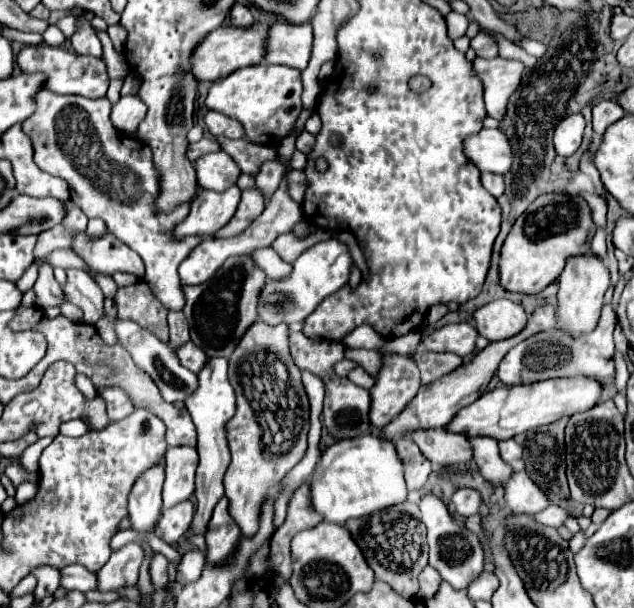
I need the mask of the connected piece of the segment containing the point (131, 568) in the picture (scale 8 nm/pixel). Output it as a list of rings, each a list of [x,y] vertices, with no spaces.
[[[128,543],[122,549],[114,551],[108,563],[96,573],[98,583],[96,591],[118,591],[124,587],[132,587],[138,581],[138,569],[142,563],[142,547]]]

